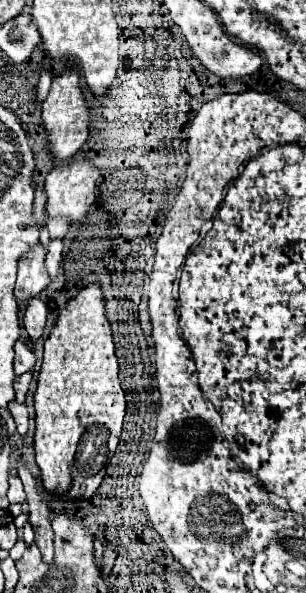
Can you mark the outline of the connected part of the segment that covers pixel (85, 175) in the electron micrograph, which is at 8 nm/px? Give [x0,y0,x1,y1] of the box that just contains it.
[44,160,100,224]

